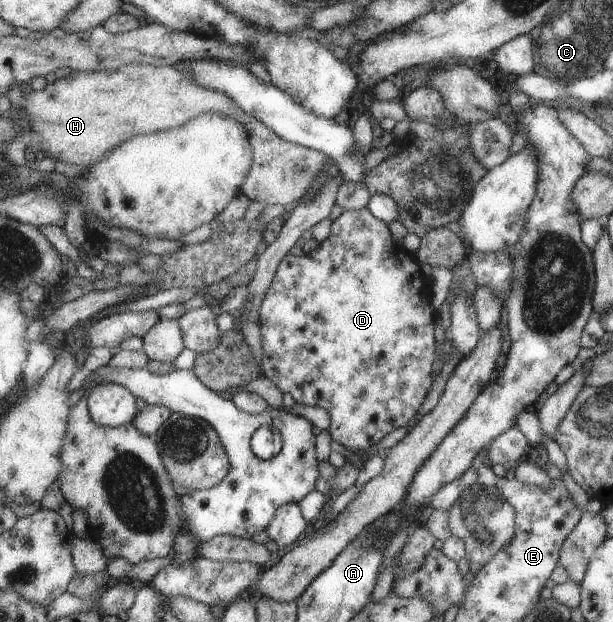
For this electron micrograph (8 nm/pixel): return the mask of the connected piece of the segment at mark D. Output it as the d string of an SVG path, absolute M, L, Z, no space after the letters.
M367 207L361 210L343 211L341 216L332 222L330 234L320 242L320 247L312 252L303 253L302 256L287 253L281 259L258 310L265 376L268 376L284 393L290 392L297 403L314 407L321 406L327 410L332 420L331 428L329 428L332 439L343 444L345 448L362 451L377 444L392 430L409 423L417 414L419 406L423 404L427 391L434 381L431 366L435 362L436 345L433 326L437 312L431 304L433 283L420 268L417 268L416 258L407 254L407 251L402 243L393 242L387 224L383 224L381 219L373 216Z

